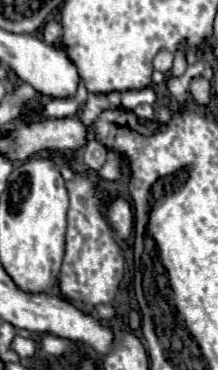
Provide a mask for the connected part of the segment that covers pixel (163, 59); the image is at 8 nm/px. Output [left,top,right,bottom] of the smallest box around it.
[154,51,174,75]

